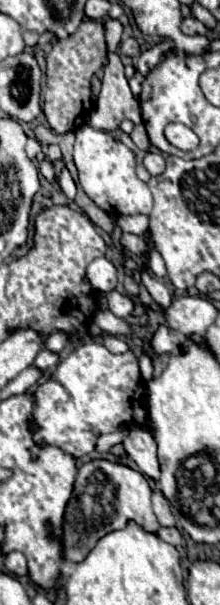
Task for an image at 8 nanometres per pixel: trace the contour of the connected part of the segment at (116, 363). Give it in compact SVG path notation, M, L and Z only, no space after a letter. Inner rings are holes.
M89 341L79 345L75 351L71 351L63 361L59 361L57 369L53 371L51 379L47 379L43 385L37 387L33 393L35 405L31 411L31 421L29 421L29 431L33 435L35 445L55 445L63 453L83 459L89 455L95 447L95 441L103 433L113 433L119 427L145 427L149 433L153 433L153 425L147 413L147 387L141 383L141 373L137 365L137 357L129 351L123 355L113 355L109 353L101 343Z

